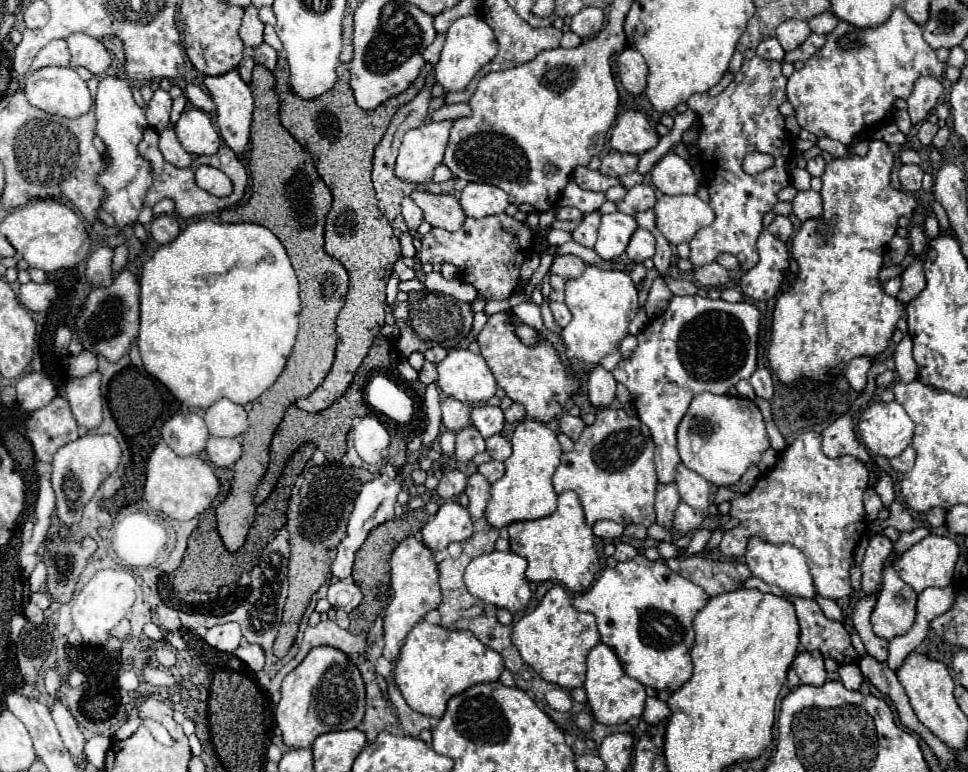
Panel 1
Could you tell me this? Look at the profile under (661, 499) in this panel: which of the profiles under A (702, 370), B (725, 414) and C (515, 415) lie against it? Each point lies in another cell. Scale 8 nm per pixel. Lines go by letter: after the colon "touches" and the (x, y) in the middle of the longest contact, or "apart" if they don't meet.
A: touches (666, 482)
B: apart
C: apart

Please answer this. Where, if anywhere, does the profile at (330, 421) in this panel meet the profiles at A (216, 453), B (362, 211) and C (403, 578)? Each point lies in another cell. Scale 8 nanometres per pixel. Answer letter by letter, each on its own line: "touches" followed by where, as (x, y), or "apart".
A: apart
B: touches (345, 391)
C: apart

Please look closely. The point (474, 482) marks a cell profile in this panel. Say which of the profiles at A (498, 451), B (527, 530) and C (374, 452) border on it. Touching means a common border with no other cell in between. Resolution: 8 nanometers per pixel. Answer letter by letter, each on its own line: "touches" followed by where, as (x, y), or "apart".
A: apart
B: apart
C: apart

